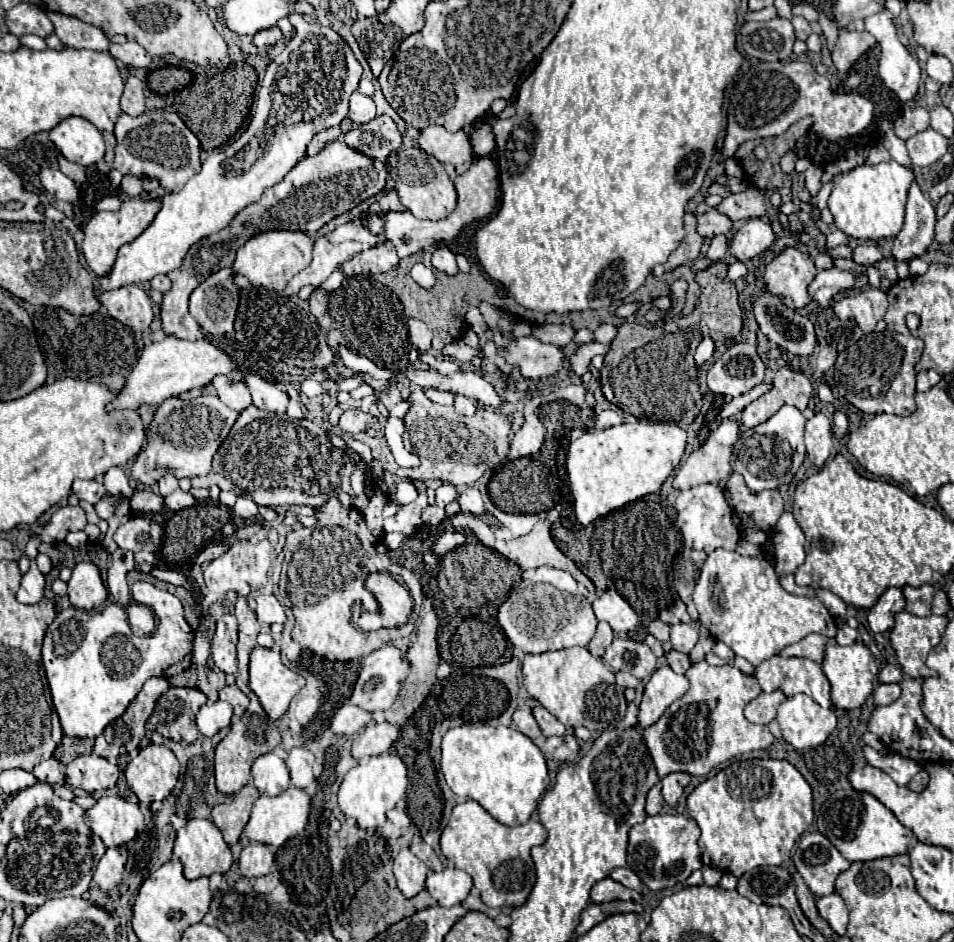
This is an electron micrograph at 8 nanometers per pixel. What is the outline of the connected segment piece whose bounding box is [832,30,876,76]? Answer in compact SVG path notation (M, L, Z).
M840 30L840 38L838 44L832 52L832 62L836 66L836 70L844 76L848 74L848 70L856 64L856 60L876 44L876 38L868 32L848 32L848 30Z

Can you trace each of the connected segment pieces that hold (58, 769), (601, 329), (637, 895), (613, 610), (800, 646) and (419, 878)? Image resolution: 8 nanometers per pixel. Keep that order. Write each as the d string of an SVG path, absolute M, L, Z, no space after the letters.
M54 756L48 758L46 762L40 762L32 772L34 772L34 776L40 782L46 782L50 786L54 786L54 784L58 784L58 782L64 780L64 776L62 776L62 764Z
M600 324L596 330L594 330L594 340L596 342L602 342L602 344L608 344L614 340L616 336L616 326L614 324Z
M604 878L604 880L596 882L592 886L592 890L590 890L590 900L596 902L596 904L600 904L600 902L612 902L612 900L640 902L642 897L642 893L630 888L624 888L622 884L614 882L612 878Z
M614 588L596 598L594 614L598 620L608 622L614 632L630 632L638 624L638 614Z
M808 634L808 636L802 638L800 642L786 646L786 648L780 652L780 656L784 656L784 658L804 656L804 658L810 658L810 660L814 660L814 662L822 662L822 658L824 658L824 648L826 648L826 636L822 636L822 634Z
M402 848L394 858L394 876L398 880L398 890L406 898L414 898L424 890L424 880L428 874L428 866L416 858L408 848Z

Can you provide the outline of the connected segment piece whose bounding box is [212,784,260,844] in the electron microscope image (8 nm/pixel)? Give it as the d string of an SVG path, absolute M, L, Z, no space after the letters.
M246 784L230 802L218 804L212 808L212 822L218 826L218 830L224 834L224 840L228 844L236 844L248 818L252 804L260 792L256 790L254 784Z

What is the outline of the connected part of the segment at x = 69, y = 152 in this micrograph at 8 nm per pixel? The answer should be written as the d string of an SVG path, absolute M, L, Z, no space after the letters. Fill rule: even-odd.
M66 118L50 130L50 140L66 160L92 166L104 158L102 132L84 118Z

